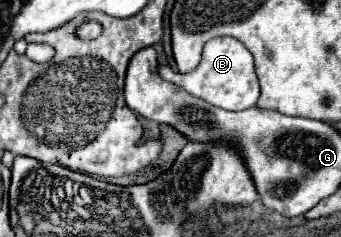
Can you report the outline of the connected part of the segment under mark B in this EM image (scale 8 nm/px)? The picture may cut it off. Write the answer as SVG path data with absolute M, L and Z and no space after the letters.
M214 37L210 39L204 51L202 51L202 65L192 69L190 73L178 73L172 71L168 65L158 67L158 73L162 79L176 83L178 87L184 87L188 93L202 97L204 101L228 109L228 111L242 111L252 105L256 105L256 99L260 95L258 77L254 71L254 59L252 53L234 37Z

